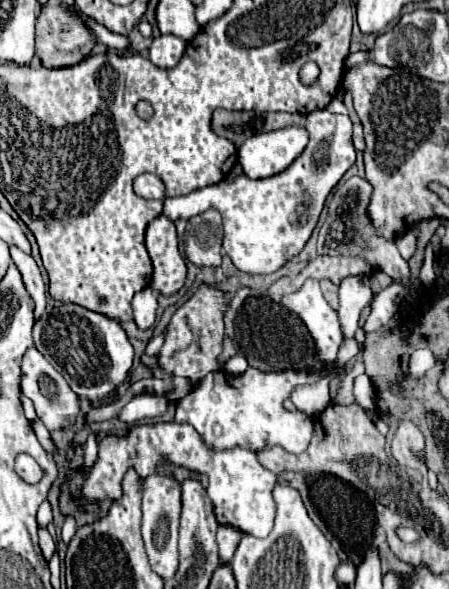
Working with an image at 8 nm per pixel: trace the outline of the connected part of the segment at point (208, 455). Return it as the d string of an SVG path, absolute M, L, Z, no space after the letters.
M144 424L132 428L128 436L106 436L98 446L96 464L86 474L80 494L82 498L78 498L78 502L82 502L88 512L98 512L98 502L102 498L122 496L122 476L130 466L134 466L136 472L146 478L156 472L162 456L168 456L168 460L172 460L174 464L188 466L190 470L196 470L200 474L208 474L208 496L212 498L214 512L220 524L230 524L258 538L270 534L276 516L276 502L272 498L276 474L266 470L252 450L240 446L228 450L210 448L190 424Z

